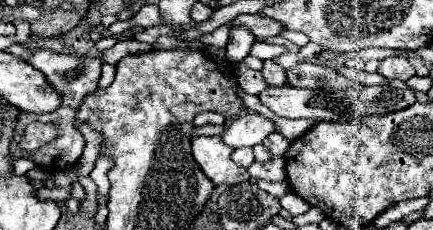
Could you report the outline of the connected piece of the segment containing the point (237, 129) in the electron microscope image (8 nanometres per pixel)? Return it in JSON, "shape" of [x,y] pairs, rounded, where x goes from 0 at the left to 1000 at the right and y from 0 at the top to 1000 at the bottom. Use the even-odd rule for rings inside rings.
{"shape":[[[568,491],[545,509],[531,543],[513,570],[513,613],[531,639],[587,639],[596,630],[614,587],[637,570],[633,535],[614,509],[600,509],[596,491]]]}

